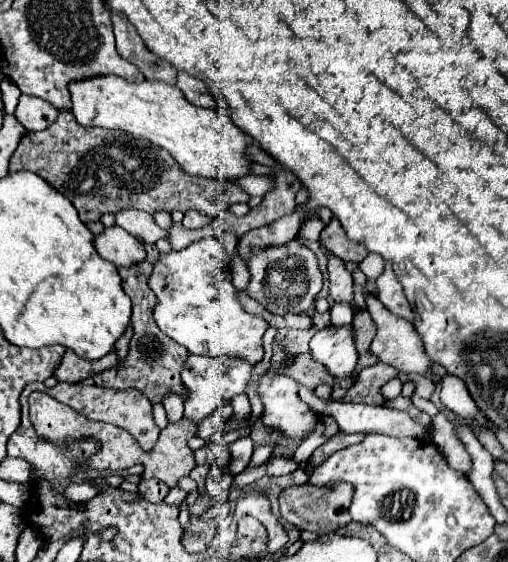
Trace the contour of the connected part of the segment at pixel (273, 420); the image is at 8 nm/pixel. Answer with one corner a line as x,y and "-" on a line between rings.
264,374
260,378
258,394
264,402
264,424
278,428
282,434
296,442
308,438
314,432
318,418
300,400
296,382
290,376

